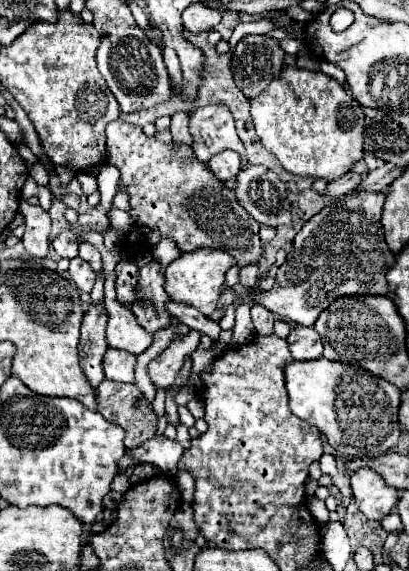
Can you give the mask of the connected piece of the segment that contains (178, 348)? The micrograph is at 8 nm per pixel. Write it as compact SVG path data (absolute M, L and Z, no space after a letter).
M189 331L187 335L175 335L169 347L157 355L149 363L149 377L153 379L155 385L159 387L171 387L185 363L187 357L197 349L202 334L198 331Z

